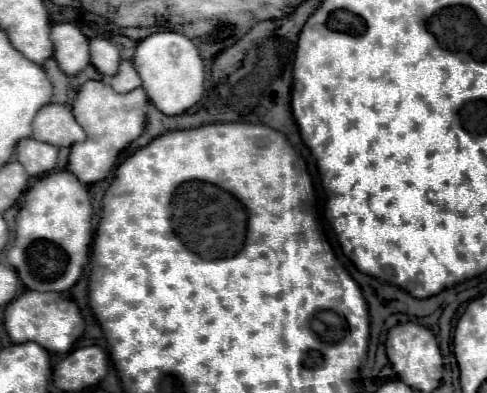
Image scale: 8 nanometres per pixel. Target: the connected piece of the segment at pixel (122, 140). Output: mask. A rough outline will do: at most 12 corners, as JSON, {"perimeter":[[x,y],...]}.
{"perimeter":[[84,82],[74,116],[86,142],[70,148],[82,184],[104,180],[142,134],[144,88],[118,94]]}

